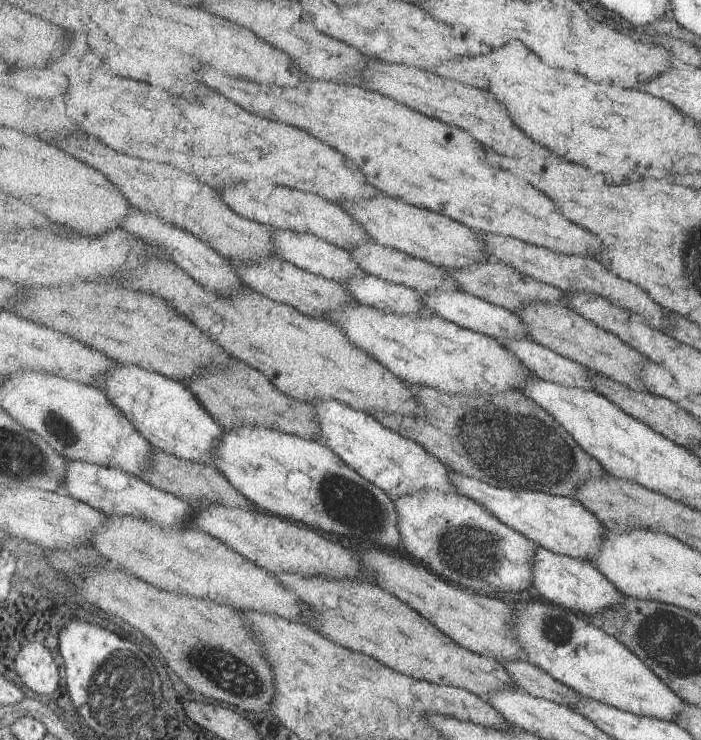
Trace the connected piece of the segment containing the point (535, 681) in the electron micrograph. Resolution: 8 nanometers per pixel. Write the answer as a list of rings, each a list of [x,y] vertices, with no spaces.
[[[517,661],[511,669],[516,686],[535,697],[542,697],[571,708],[576,708],[576,704],[581,702],[581,694],[573,688],[566,687],[545,670],[536,668],[530,662]]]

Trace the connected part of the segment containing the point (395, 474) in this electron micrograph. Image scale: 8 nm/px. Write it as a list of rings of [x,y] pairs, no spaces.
[[[321,399],[312,405],[318,415],[320,440],[362,478],[381,488],[391,498],[420,491],[458,492],[454,483],[450,482],[451,468],[413,439],[383,426],[371,413],[356,410],[334,399]]]

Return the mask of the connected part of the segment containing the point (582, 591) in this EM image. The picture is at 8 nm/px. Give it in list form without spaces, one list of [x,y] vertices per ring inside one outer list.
[[[544,547],[538,548],[533,572],[532,586],[544,600],[577,614],[597,615],[608,607],[619,606],[625,597],[591,560],[559,555]]]

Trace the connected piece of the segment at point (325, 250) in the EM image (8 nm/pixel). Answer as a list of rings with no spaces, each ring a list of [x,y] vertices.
[[[272,229],[274,230],[274,246],[277,247],[276,257],[281,260],[291,262],[315,276],[320,275],[341,284],[346,284],[351,277],[365,273],[358,263],[354,262],[347,248],[337,247],[333,243],[308,233],[297,233],[288,229]]]

